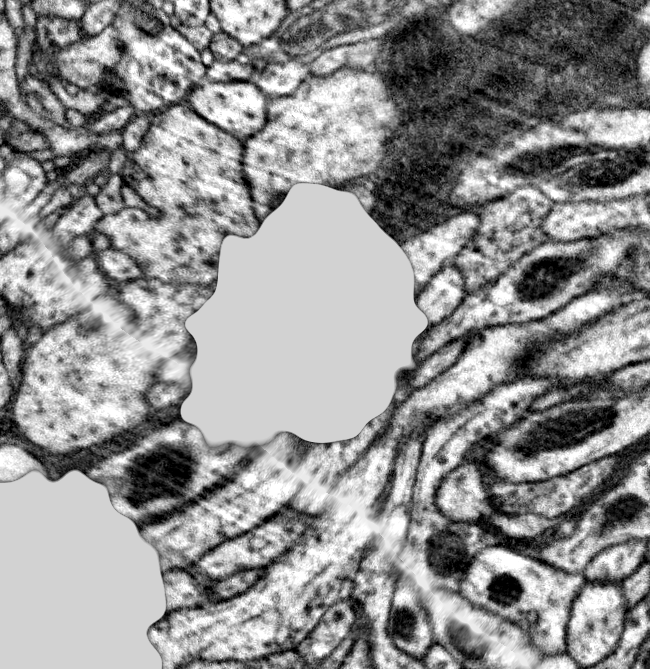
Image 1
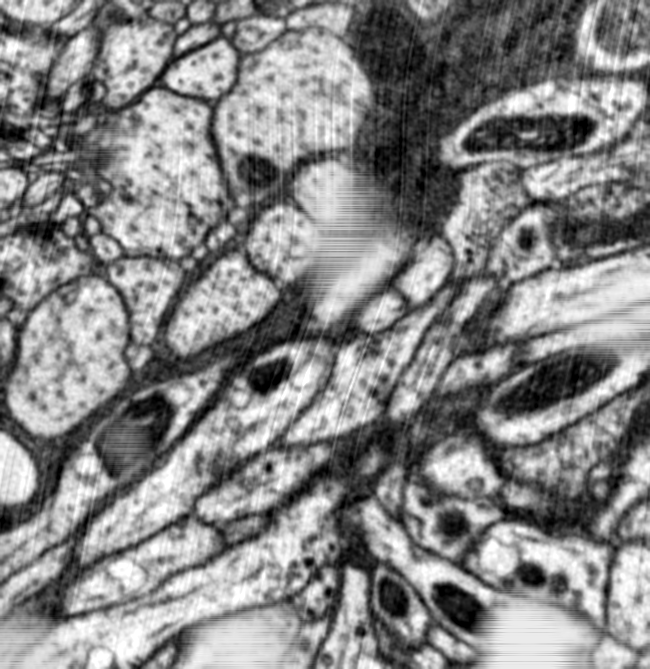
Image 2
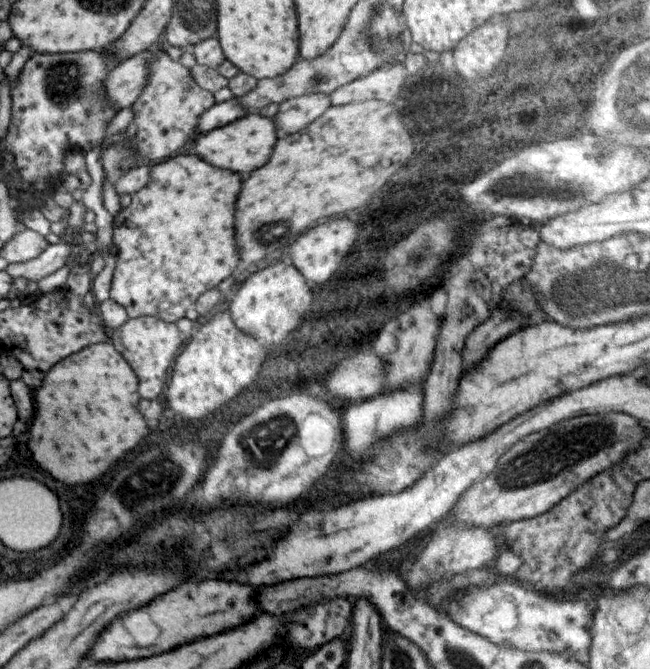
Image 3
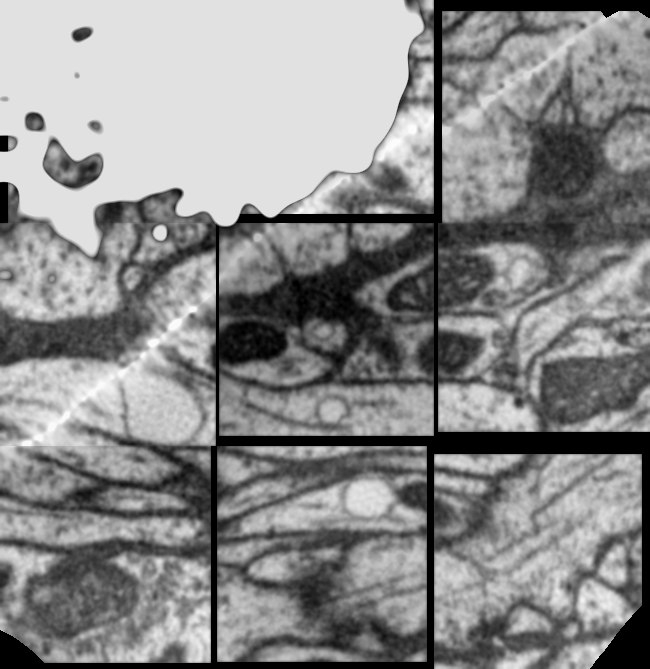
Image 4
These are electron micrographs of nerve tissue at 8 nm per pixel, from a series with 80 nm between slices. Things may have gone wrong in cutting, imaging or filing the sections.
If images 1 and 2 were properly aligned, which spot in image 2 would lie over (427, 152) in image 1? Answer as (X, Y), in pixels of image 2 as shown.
(398, 131)

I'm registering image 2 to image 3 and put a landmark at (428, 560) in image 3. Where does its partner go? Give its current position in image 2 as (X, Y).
(415, 494)

